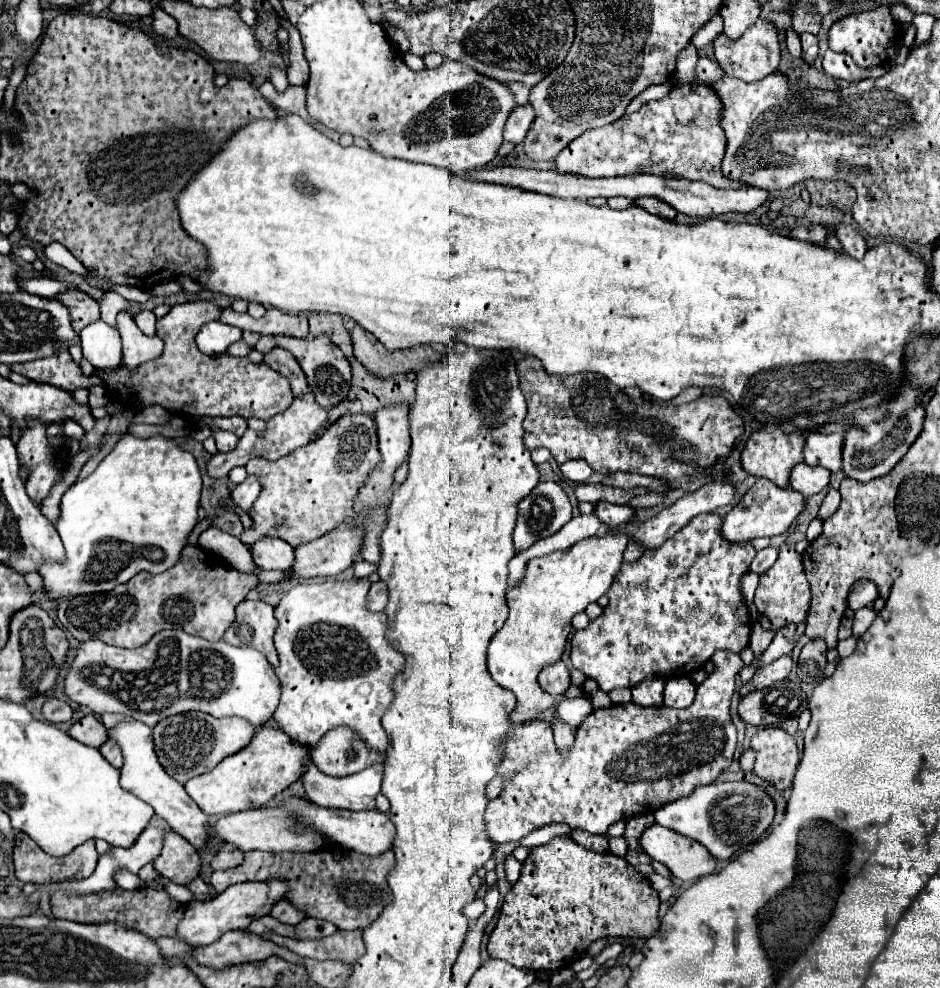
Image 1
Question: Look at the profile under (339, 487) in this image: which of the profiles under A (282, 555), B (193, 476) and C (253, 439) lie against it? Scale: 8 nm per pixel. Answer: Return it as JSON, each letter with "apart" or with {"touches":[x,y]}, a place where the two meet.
{"A":{"touches":[275,537]},"B":"apart","C":{"touches":[280,457]}}

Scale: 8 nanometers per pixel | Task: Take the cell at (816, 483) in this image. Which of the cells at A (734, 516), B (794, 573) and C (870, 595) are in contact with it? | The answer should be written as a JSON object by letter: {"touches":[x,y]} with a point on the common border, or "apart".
{"A":{"touches":[798,491]},"B":"apart","C":"apart"}

